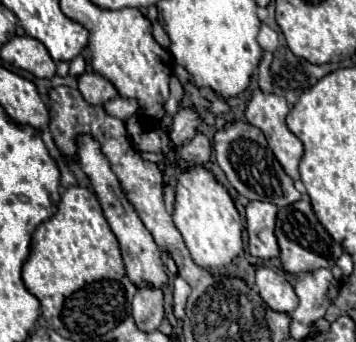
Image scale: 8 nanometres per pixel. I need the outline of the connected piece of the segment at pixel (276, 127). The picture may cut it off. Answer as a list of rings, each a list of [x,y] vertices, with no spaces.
[[[260,89],[252,95],[248,107],[246,107],[246,119],[250,125],[262,129],[266,135],[268,145],[272,147],[276,159],[284,167],[286,175],[294,181],[300,179],[298,165],[304,155],[302,141],[286,127],[286,115],[288,115],[288,103],[280,95],[262,93]]]

